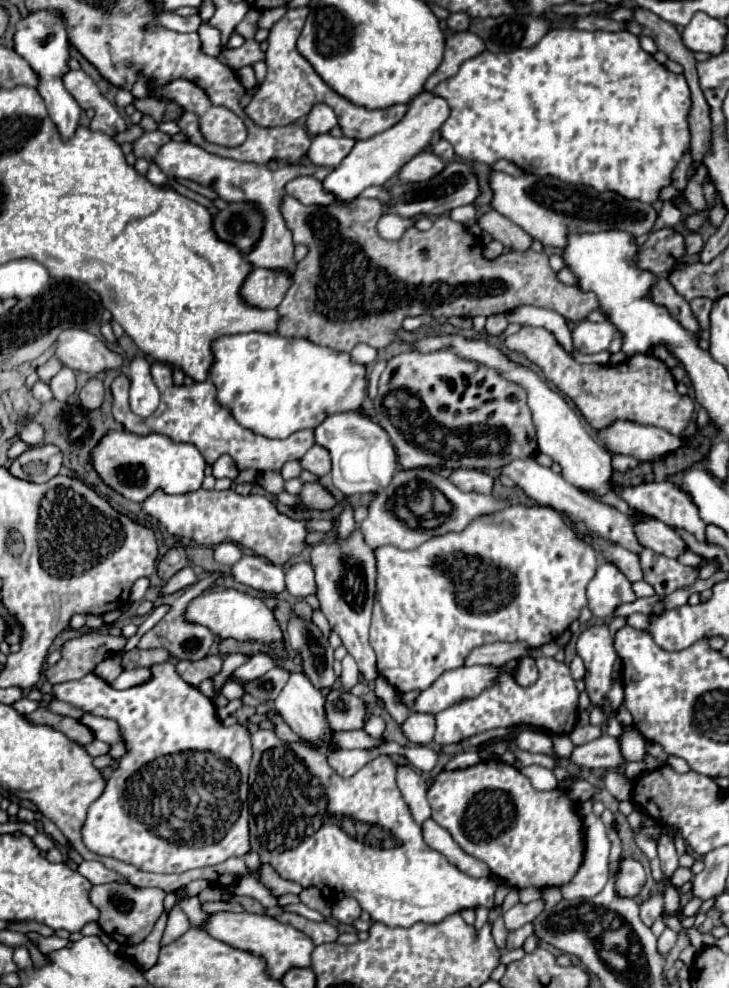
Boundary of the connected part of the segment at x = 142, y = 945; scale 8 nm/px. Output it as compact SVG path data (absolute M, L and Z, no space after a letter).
M163 914L157 924L153 926L151 934L141 940L139 944L133 944L133 946L127 946L125 948L125 956L131 958L141 970L149 970L155 962L157 962L157 956L159 956L159 944L161 944L161 936L163 936L163 930L165 930L165 924L167 924L167 914Z

